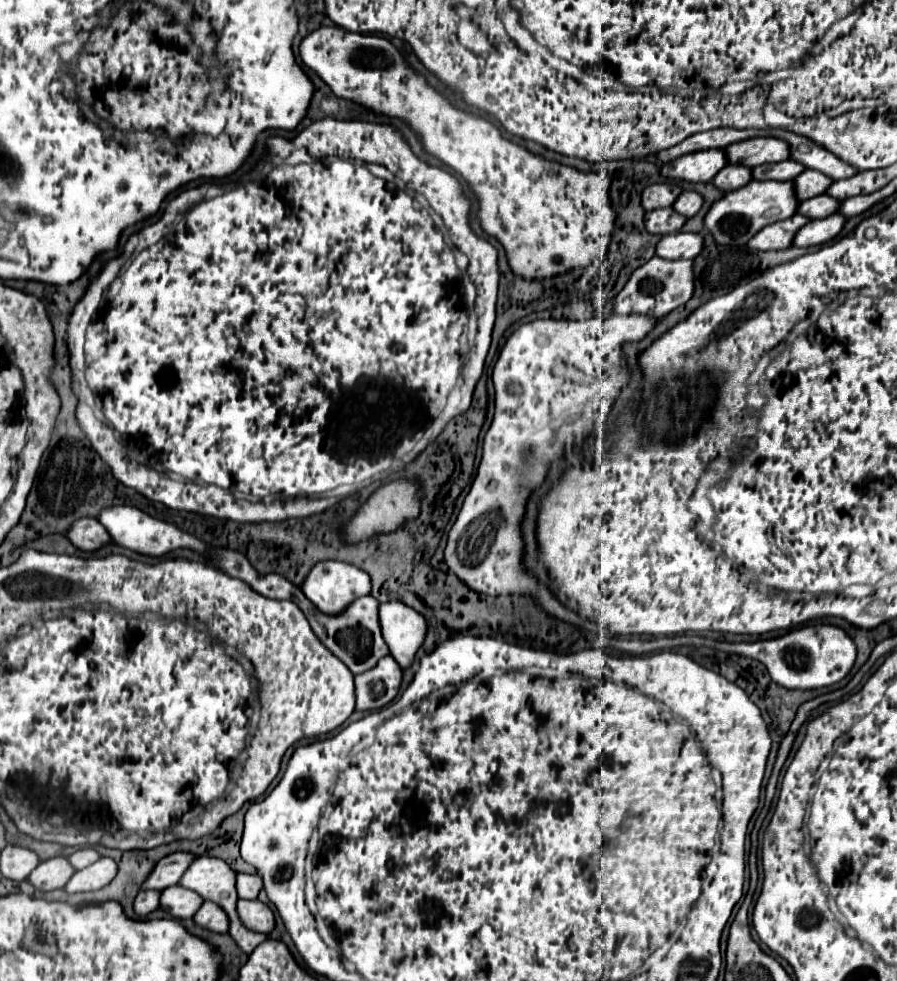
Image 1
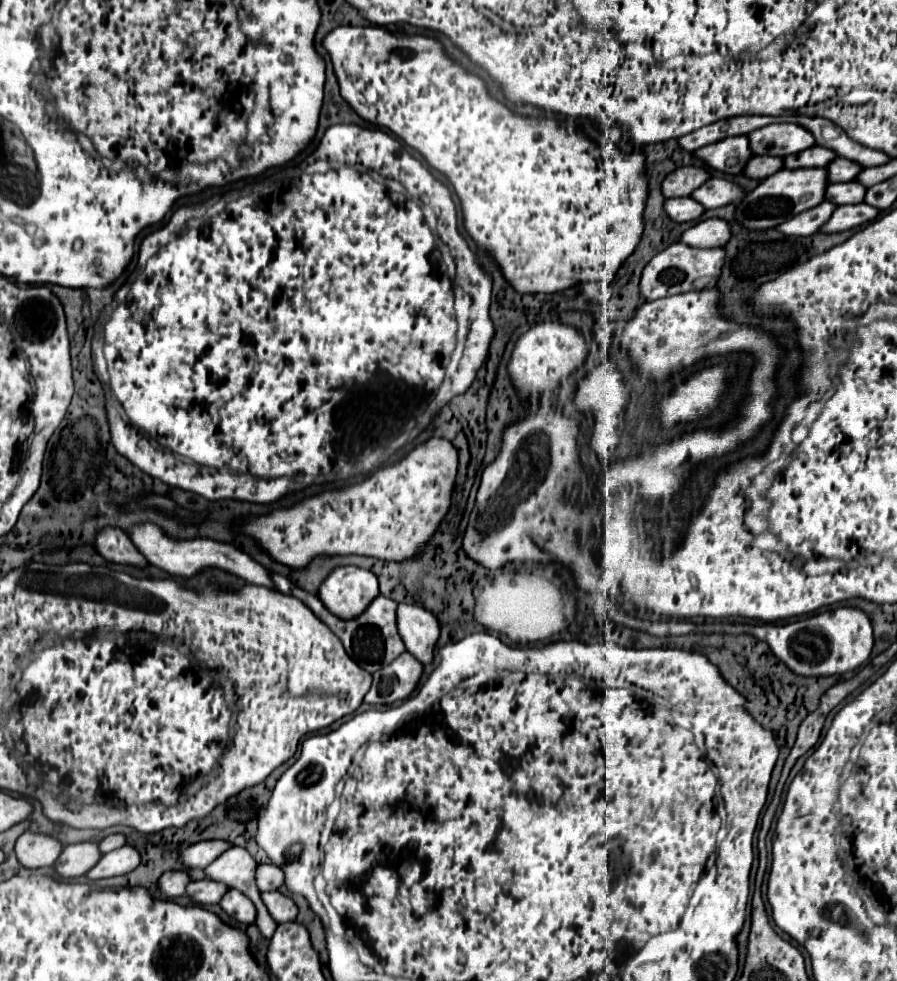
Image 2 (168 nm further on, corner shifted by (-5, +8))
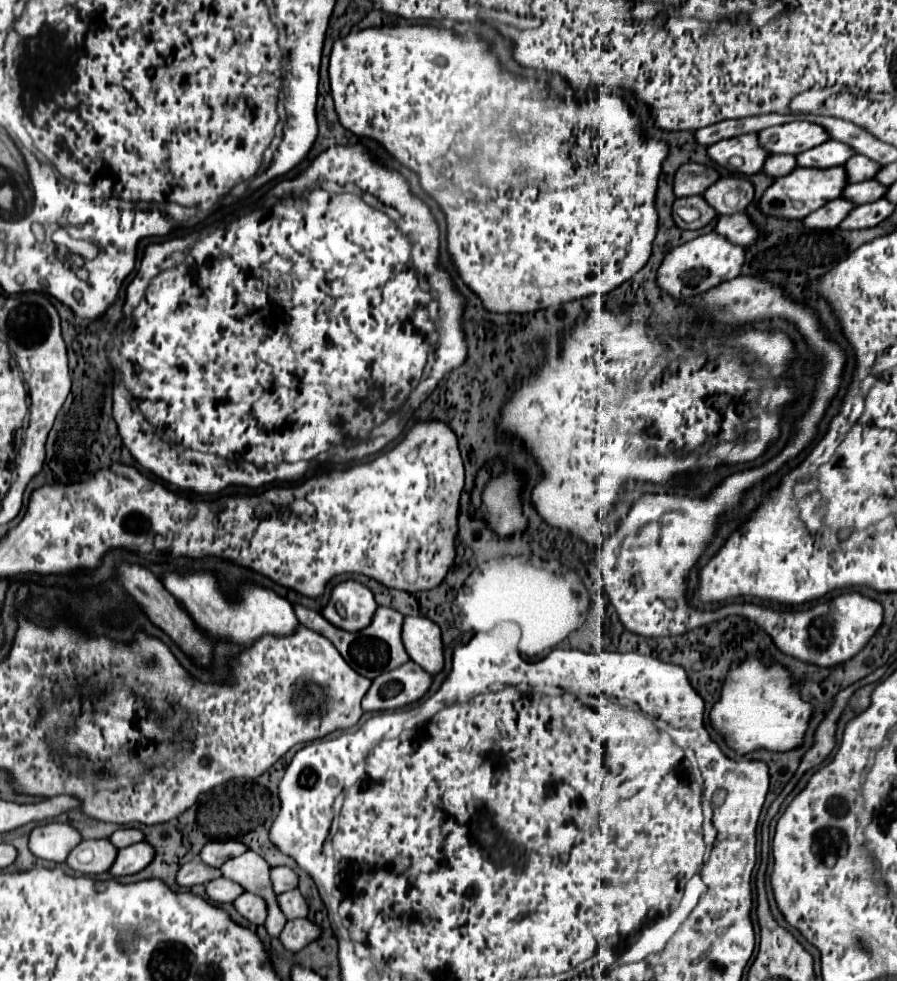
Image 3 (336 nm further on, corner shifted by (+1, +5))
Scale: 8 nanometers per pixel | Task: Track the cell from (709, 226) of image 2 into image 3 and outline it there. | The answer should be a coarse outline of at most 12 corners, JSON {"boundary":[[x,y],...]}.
{"boundary":[[742,212],[720,216],[714,232],[738,246],[758,232]]}

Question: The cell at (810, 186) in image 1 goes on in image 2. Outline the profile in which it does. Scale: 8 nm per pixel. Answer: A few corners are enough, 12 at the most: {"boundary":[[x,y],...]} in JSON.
{"boundary":[[836,157],[828,165],[830,183],[854,181],[864,167]]}

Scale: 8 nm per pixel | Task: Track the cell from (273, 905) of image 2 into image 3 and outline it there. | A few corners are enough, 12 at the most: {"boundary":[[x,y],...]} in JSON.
{"boundary":[[298,890],[278,894],[288,920],[304,918],[308,904]]}

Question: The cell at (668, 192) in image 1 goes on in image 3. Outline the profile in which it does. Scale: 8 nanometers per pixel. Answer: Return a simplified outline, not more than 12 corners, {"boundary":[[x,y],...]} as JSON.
{"boundary":[[682,164],[674,176],[674,196],[702,194],[718,180],[716,170]]}

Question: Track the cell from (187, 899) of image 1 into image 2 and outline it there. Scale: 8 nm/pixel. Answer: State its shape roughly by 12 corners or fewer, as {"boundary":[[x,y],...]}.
{"boundary":[[212,879],[192,881],[186,895],[200,905],[214,905],[222,899],[224,887]]}

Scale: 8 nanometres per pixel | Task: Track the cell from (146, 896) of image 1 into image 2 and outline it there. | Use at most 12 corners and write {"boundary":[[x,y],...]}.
{"boundary":[[166,871],[160,889],[168,897],[184,895],[190,875]]}

